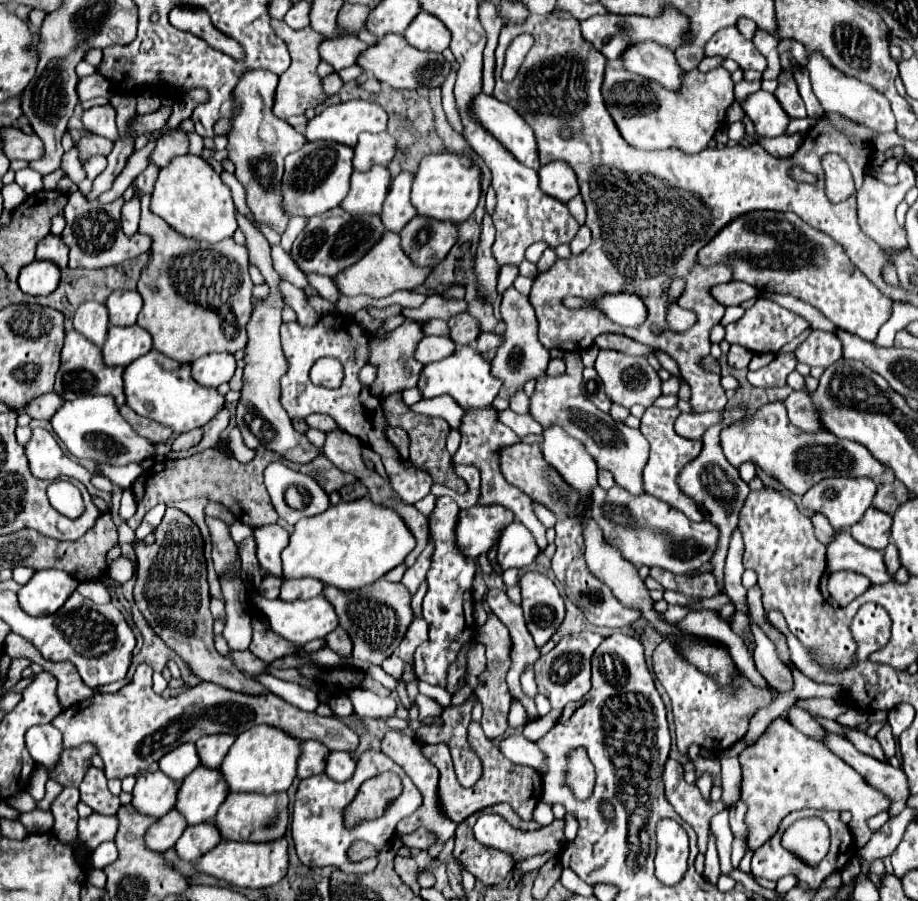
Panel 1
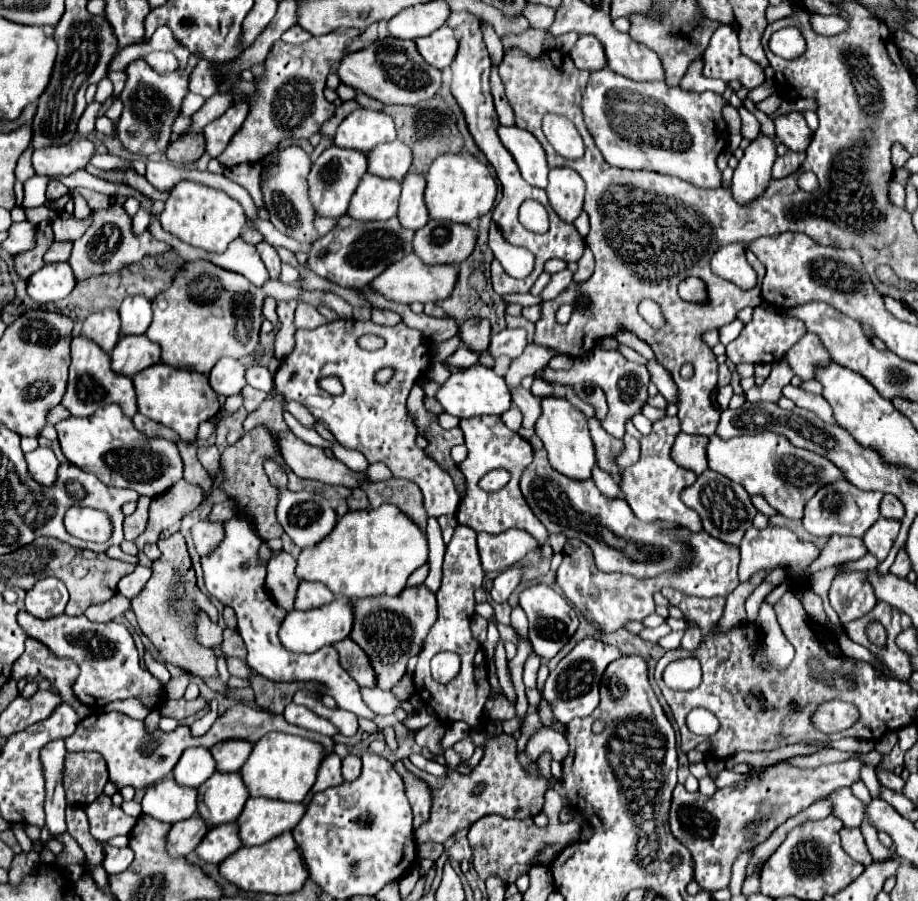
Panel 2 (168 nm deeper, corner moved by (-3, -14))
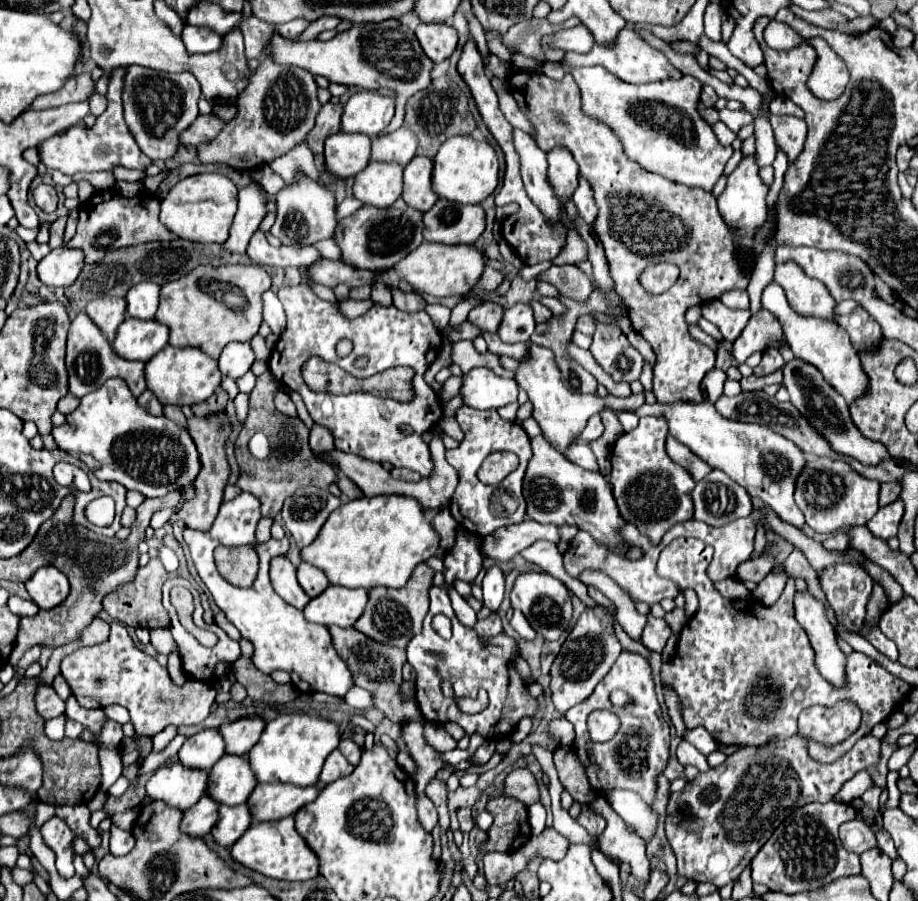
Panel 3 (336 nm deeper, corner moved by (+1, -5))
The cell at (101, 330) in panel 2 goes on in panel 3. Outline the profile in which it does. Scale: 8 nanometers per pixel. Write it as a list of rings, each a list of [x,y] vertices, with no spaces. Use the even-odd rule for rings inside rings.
[[[123,297],[93,299],[87,305],[87,315],[105,333],[105,337],[113,341],[117,327],[125,321],[125,299]]]

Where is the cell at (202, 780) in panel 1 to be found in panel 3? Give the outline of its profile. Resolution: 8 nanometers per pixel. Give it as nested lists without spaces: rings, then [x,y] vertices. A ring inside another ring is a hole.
[[[223,755],[209,771],[209,795],[221,805],[241,805],[257,785],[247,757]]]

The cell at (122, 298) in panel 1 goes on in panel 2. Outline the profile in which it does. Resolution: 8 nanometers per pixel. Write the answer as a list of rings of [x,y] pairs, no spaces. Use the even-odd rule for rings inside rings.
[[[129,296],[123,300],[121,308],[119,308],[119,316],[121,316],[121,334],[129,336],[129,334],[145,334],[145,330],[151,324],[151,304],[147,298],[143,296]]]

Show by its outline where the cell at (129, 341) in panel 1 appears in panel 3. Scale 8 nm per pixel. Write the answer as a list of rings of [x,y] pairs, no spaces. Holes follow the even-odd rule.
[[[129,317],[123,321],[123,325],[119,325],[113,349],[123,359],[149,361],[167,343],[169,343],[169,327],[161,325],[157,319],[137,321],[135,317]]]

